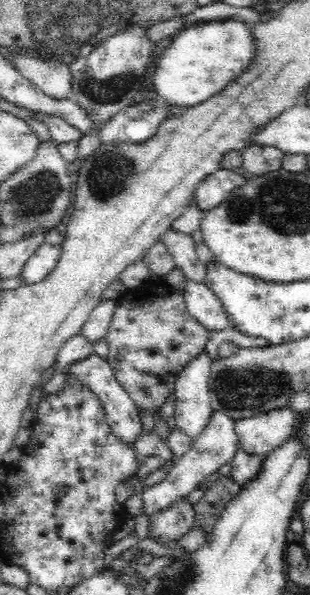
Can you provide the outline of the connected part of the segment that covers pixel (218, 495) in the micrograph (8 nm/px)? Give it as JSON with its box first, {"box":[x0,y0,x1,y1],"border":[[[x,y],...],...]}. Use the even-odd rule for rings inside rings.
{"box":[191,476,241,534],"border":[[[220,476],[206,489],[202,499],[192,505],[194,521],[191,527],[200,529],[202,533],[210,534],[216,521],[218,521],[218,517],[222,515],[230,501],[238,497],[240,491],[241,487],[234,484],[231,477]]]}

